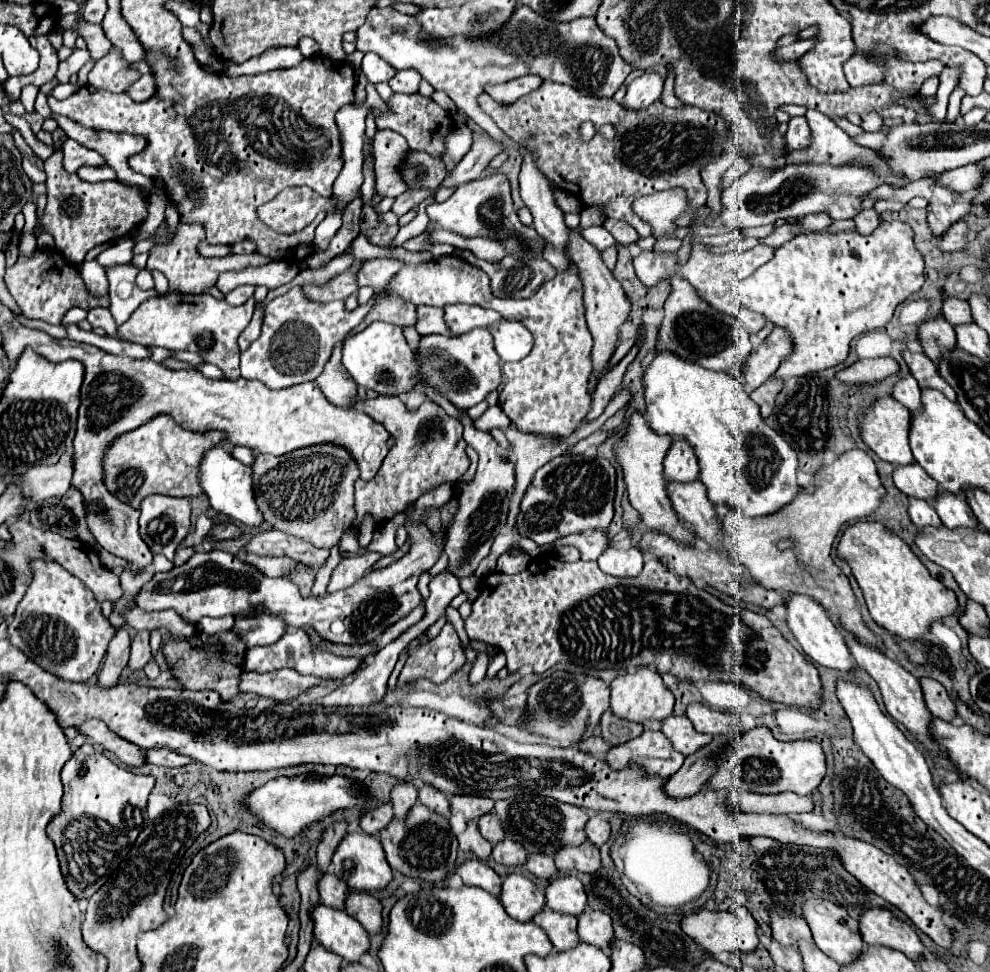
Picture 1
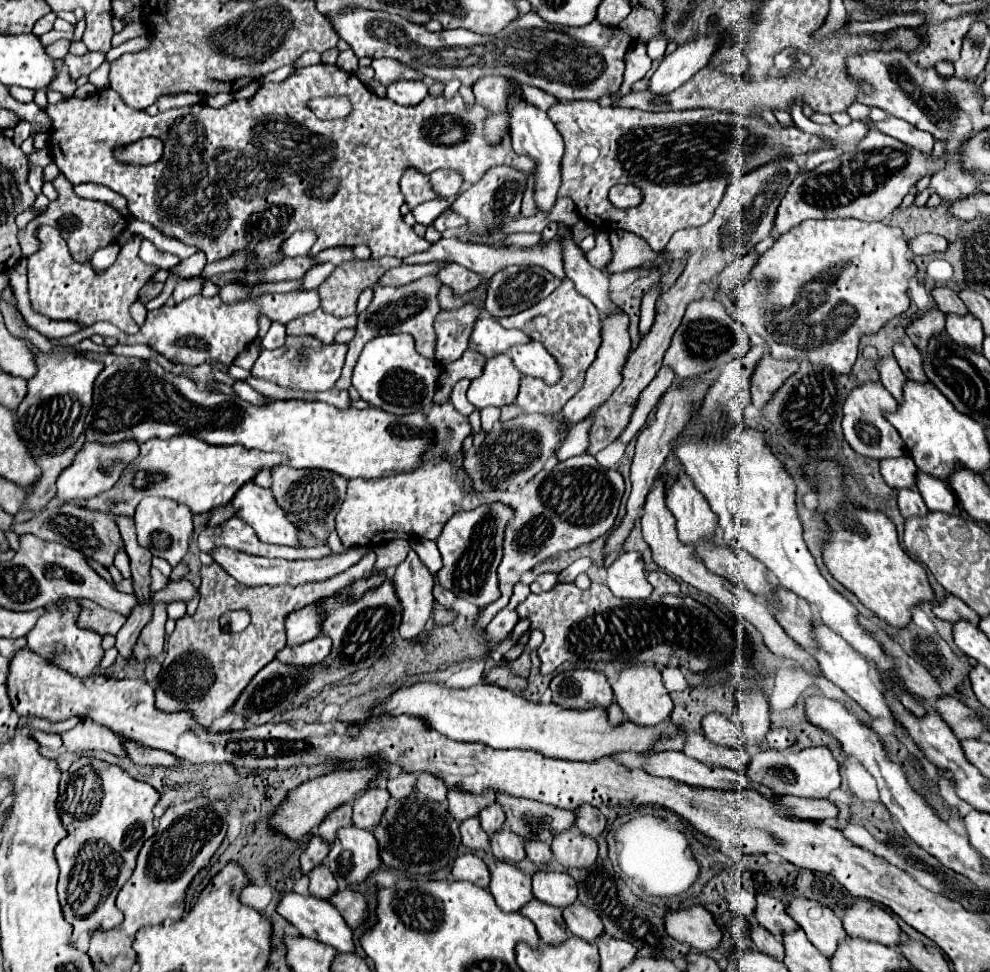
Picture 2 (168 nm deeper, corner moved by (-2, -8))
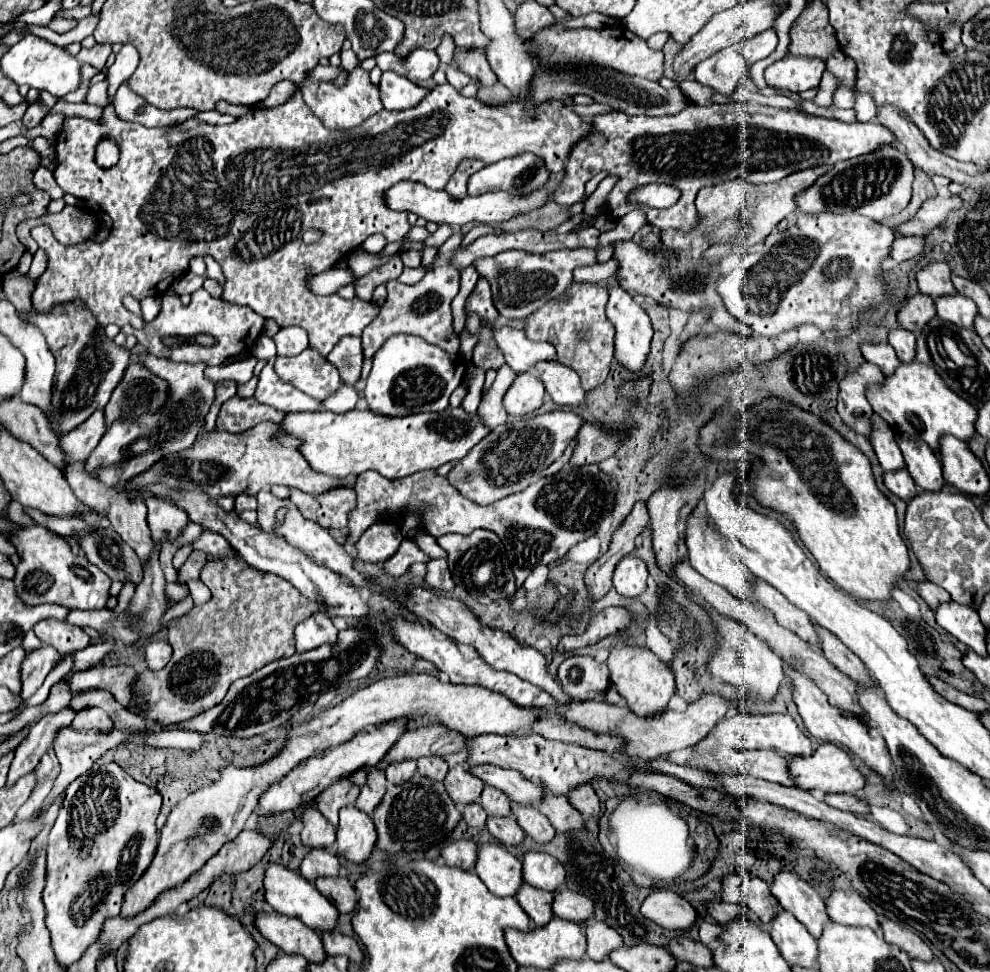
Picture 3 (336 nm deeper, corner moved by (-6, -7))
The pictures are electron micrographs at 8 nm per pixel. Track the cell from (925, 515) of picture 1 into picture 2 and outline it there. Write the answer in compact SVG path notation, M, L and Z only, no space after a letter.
M900 488L898 490L898 508L904 518L928 514L928 508L926 508L922 496L918 492L914 492L914 488Z

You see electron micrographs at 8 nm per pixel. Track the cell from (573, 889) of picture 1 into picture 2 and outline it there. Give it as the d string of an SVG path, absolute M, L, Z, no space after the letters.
M536 872L532 876L532 894L546 904L566 908L576 902L578 888L566 872Z

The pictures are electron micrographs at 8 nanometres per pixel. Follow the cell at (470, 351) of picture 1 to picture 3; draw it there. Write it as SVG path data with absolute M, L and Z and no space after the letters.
M516 373L512 385L504 393L504 409L514 417L522 417L536 411L542 405L542 397L544 385L540 379L536 379L534 373Z

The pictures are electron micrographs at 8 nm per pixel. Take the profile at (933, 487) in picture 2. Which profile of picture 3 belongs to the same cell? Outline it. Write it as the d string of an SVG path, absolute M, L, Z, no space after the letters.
M898 435L896 443L904 453L906 469L916 485L922 491L942 491L946 481L942 477L942 465L936 453L926 443L920 443L920 439L908 439L908 435Z

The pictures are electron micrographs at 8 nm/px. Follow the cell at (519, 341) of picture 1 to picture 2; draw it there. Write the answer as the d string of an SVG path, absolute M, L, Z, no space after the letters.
M530 342L524 346L510 348L510 358L516 364L516 368L524 376L546 380L548 384L556 384L560 380L560 364L556 364L556 358L546 352L546 348L538 342Z

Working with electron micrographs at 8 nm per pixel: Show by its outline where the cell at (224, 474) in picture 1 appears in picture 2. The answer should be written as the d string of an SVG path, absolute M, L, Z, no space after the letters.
M248 482L234 496L232 506L236 508L236 514L254 528L262 542L300 546L298 528L286 518L284 510L276 506L276 498L270 490Z

